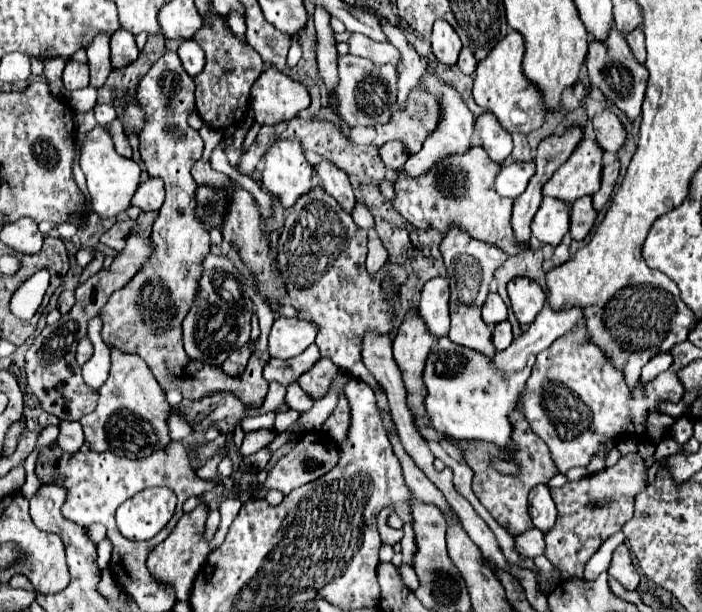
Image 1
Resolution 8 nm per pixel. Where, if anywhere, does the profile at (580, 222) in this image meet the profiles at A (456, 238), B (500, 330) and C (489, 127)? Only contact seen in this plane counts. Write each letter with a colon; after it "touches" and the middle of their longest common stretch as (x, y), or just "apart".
A: apart
B: apart
C: apart

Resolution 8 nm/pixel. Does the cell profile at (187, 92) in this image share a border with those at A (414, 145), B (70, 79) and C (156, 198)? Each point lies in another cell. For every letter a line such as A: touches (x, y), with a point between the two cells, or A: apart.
A: apart
B: apart
C: touches (164, 190)

